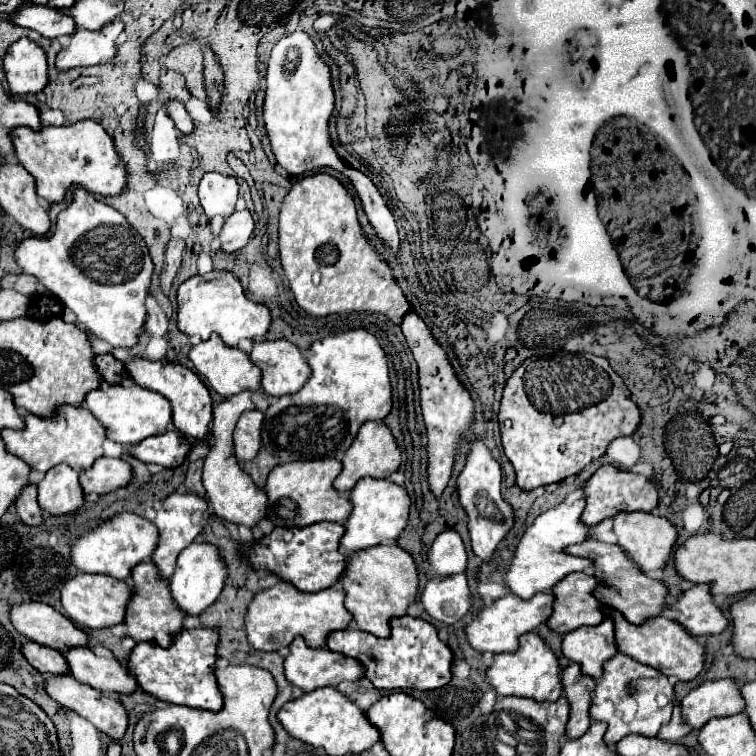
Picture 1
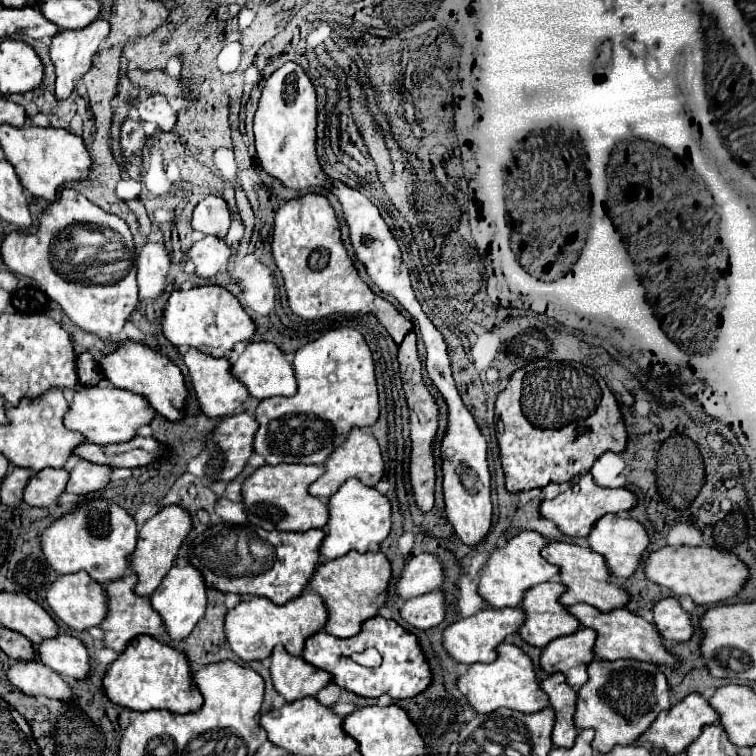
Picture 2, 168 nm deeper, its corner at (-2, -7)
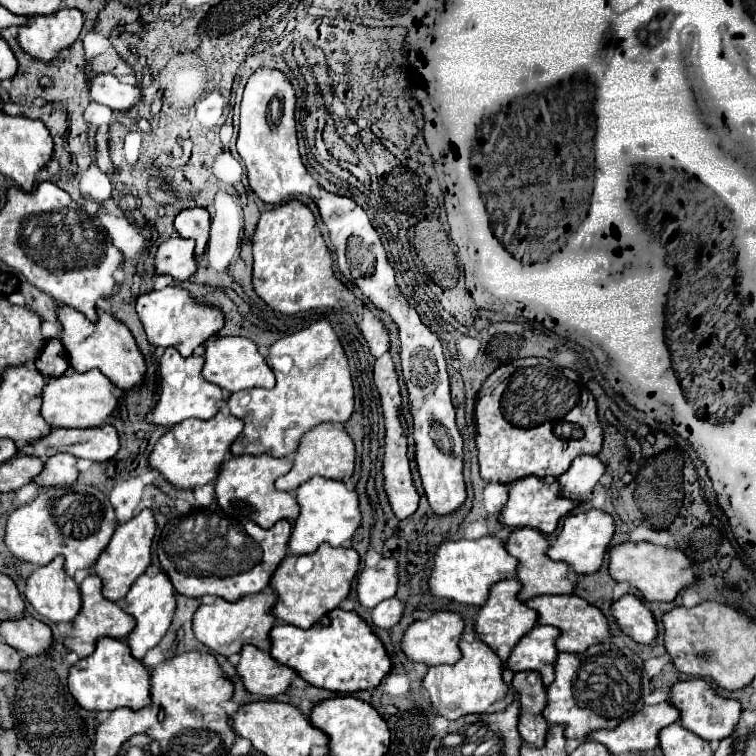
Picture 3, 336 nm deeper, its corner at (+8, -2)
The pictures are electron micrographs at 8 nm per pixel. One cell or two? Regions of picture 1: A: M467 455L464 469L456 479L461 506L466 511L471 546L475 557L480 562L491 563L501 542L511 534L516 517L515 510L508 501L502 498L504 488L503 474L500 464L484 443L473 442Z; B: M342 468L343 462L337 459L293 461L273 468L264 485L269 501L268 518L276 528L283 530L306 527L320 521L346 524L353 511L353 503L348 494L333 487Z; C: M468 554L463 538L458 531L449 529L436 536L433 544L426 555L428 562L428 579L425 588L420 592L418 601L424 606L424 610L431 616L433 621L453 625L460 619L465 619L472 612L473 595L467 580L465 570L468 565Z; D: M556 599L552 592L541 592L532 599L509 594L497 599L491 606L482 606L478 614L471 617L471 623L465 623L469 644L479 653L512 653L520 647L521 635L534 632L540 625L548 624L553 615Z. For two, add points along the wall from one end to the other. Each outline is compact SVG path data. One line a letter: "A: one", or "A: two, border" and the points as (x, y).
A: one
B: one
C: two, border (464, 572), (447, 575), (430, 577)
D: one

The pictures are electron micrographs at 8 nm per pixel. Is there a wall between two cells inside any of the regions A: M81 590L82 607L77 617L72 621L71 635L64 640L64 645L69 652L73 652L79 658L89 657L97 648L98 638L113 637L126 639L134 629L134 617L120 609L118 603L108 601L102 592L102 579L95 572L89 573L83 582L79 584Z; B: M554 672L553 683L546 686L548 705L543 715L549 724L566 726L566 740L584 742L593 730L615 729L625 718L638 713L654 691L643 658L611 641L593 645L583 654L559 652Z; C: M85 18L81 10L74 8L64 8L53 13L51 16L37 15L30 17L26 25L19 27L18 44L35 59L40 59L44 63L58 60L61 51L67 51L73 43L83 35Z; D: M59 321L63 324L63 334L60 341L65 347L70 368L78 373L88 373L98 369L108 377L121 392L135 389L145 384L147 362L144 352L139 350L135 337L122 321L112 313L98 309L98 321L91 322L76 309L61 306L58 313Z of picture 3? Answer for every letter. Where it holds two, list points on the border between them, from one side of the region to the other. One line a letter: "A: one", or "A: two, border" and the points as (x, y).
A: one
B: one
C: one
D: one

